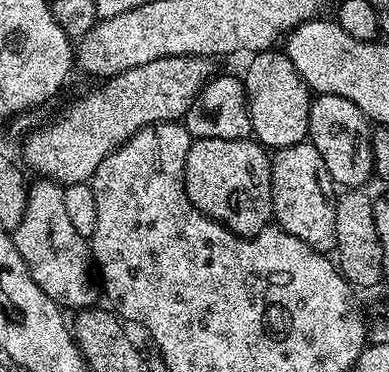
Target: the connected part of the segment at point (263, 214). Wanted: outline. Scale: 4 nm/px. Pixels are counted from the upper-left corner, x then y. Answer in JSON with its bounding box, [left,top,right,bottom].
[184,139,273,238]

